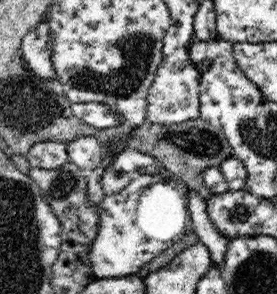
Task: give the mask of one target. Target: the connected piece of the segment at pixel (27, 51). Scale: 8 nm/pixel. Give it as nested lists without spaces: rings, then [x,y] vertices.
[[[43,19],[24,38],[20,46],[25,65],[30,72],[42,79],[56,79],[53,63],[51,62],[51,44],[47,21]]]

